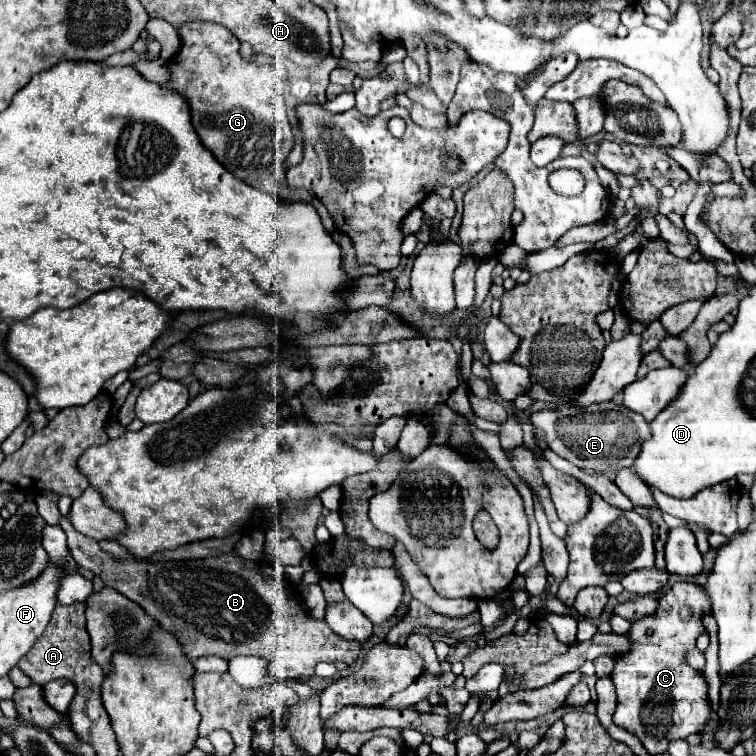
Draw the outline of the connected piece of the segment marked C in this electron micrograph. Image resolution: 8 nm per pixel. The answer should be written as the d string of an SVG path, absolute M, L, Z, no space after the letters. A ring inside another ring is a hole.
M690 581L676 583L662 595L654 615L632 625L632 649L616 659L610 675L618 695L614 723L634 733L650 753L666 753L670 737L698 733L710 715L708 685L704 677L686 663L686 653L696 647L696 637L706 631L702 617L708 609L710 599L700 585ZM648 629L654 633L646 635ZM640 637L646 637L646 641Z

